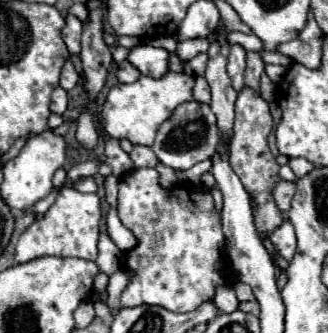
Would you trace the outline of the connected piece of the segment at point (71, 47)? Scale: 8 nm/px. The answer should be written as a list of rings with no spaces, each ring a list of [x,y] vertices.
[[[66,16],[66,28],[62,30],[64,44],[70,54],[80,54],[80,36],[82,36],[82,22],[76,16]]]

